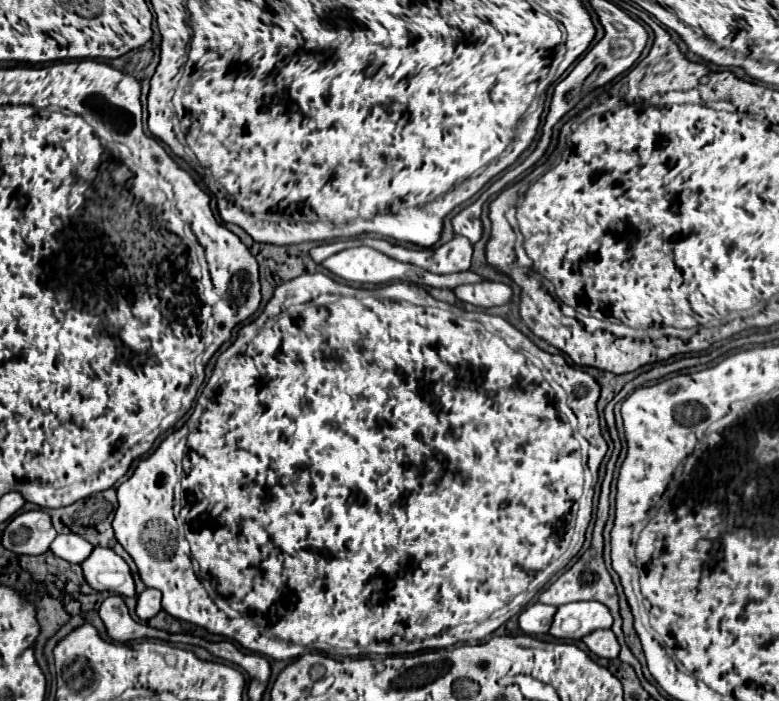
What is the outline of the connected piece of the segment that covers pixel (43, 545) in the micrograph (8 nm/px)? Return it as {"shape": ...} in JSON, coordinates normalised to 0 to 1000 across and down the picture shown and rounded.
{"shape":[[[56,728],[23,733],[3,762],[5,782],[21,790],[56,790],[64,785],[72,756]]]}

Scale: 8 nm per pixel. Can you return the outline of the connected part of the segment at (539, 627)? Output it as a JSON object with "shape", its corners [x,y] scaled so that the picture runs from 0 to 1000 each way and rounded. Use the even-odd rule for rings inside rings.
{"shape":[[[688,859],[668,876],[668,896],[675,904],[701,904],[709,893],[709,882],[711,882],[714,870],[716,870],[714,864]]]}

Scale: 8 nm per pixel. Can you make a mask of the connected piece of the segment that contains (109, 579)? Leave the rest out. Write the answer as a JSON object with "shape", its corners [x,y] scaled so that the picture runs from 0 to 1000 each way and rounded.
{"shape":[[[121,782],[118,790],[105,802],[108,825],[121,842],[139,842],[154,850],[175,850],[167,807],[144,782]]]}

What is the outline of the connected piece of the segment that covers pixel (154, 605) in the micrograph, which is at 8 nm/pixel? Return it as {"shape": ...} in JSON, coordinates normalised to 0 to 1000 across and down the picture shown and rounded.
{"shape":[[[187,839],[182,847],[177,847],[177,862],[175,862],[175,876],[180,884],[193,884],[208,870],[208,847],[198,839]]]}

